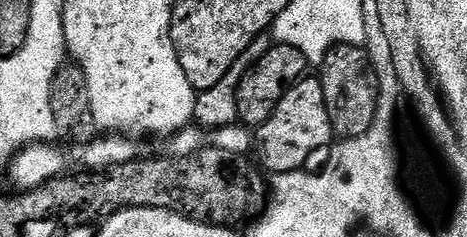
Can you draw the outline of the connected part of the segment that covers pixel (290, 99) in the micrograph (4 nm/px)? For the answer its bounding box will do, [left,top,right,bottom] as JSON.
[257,75,335,174]

